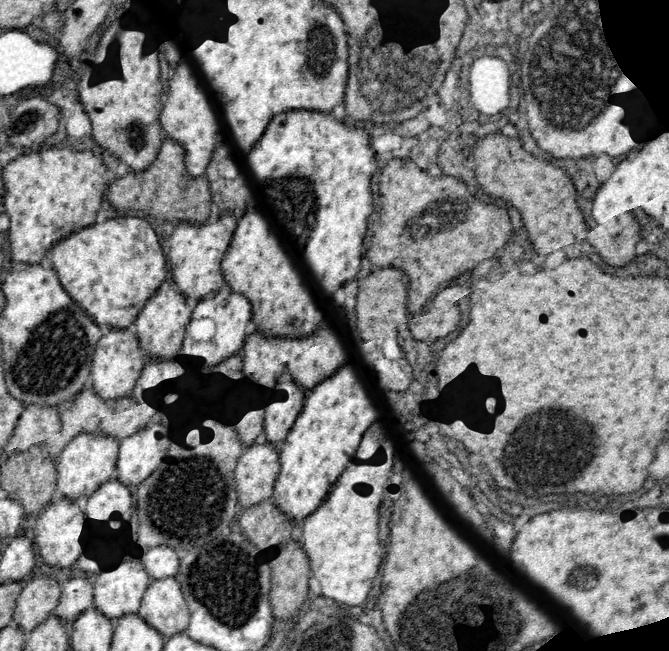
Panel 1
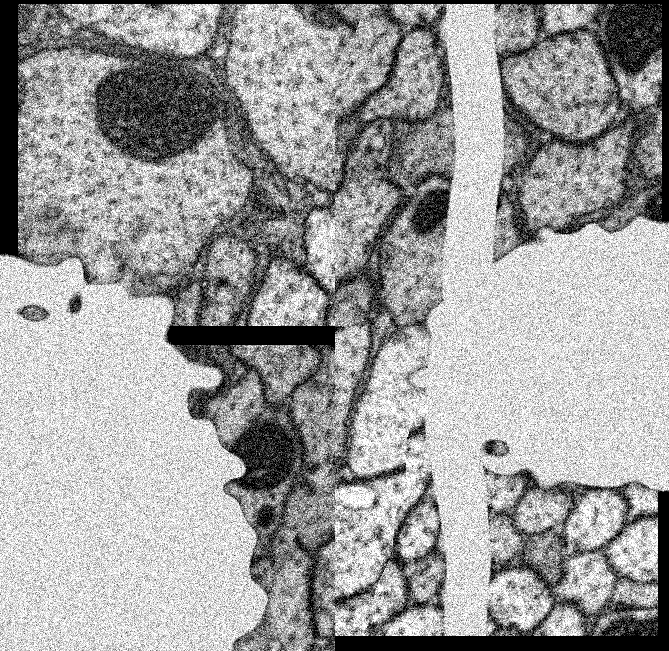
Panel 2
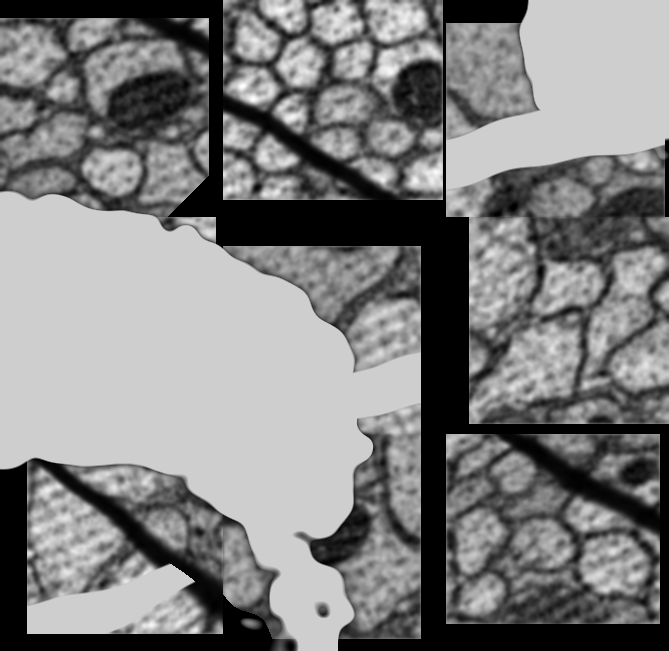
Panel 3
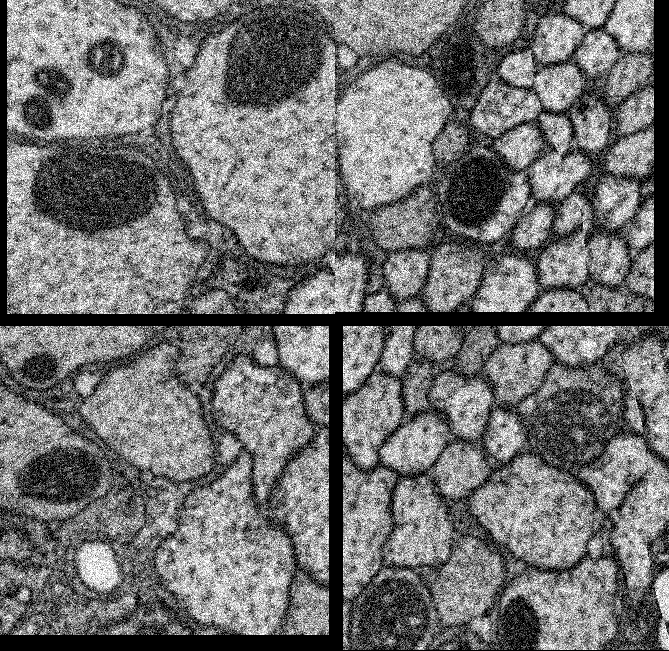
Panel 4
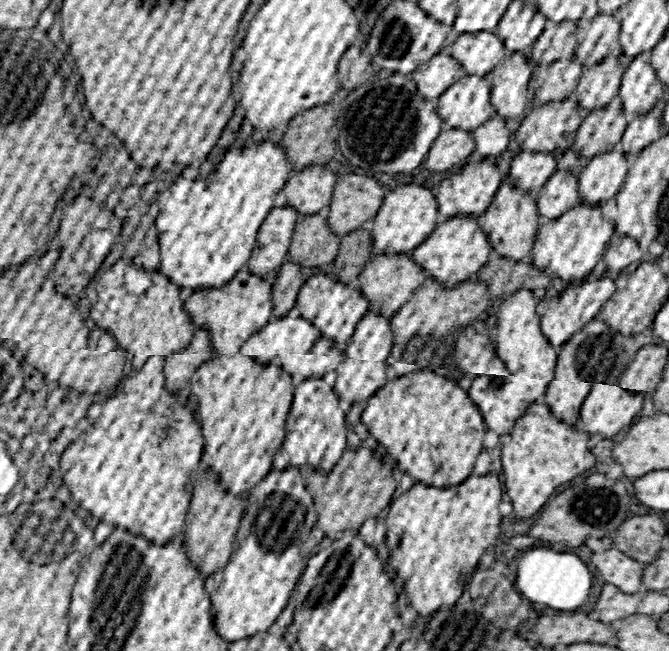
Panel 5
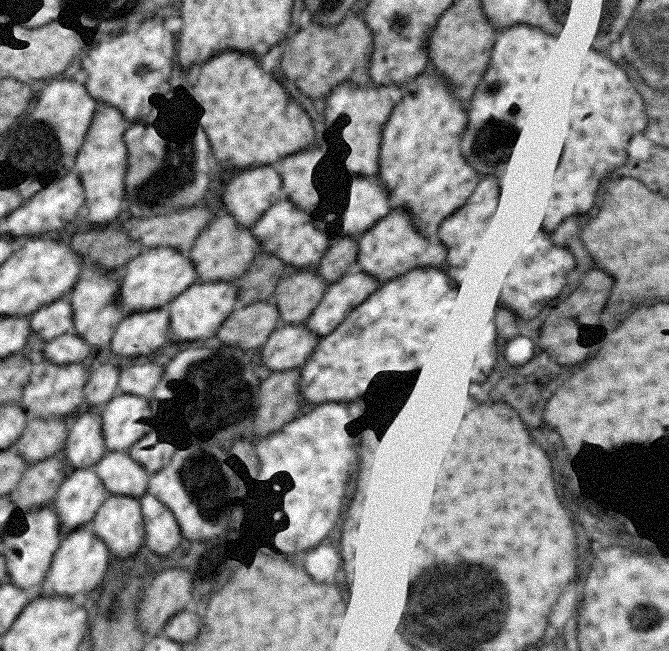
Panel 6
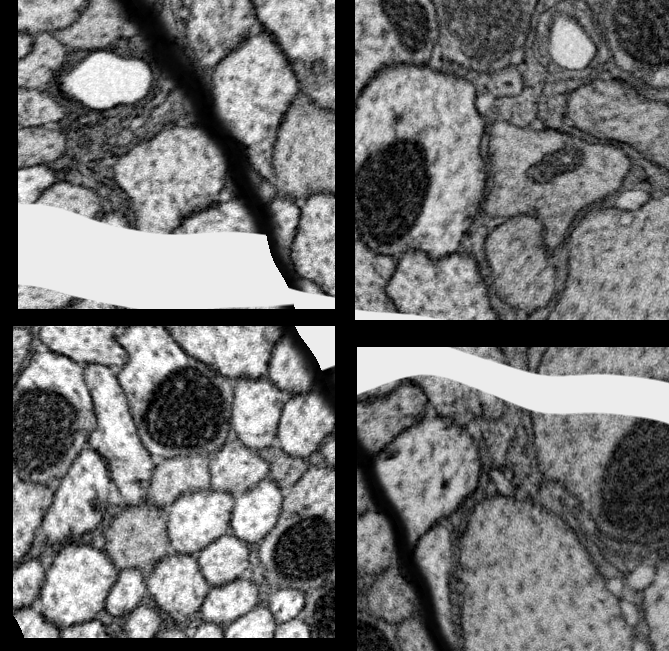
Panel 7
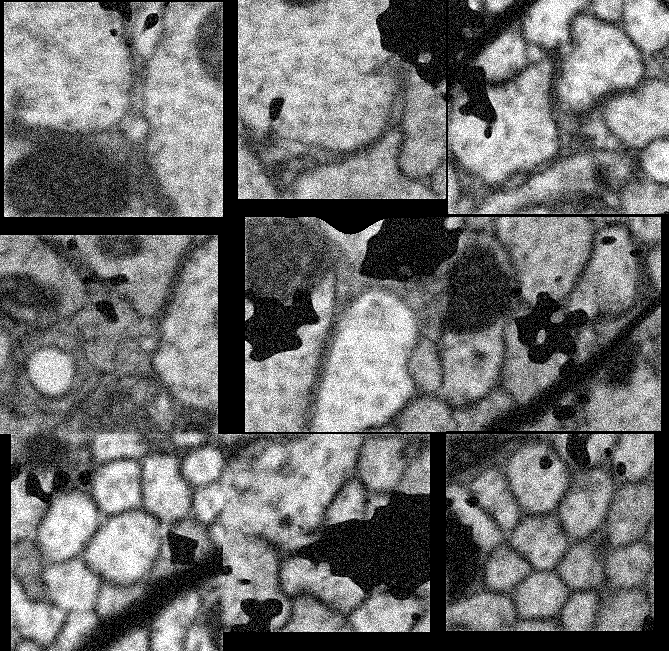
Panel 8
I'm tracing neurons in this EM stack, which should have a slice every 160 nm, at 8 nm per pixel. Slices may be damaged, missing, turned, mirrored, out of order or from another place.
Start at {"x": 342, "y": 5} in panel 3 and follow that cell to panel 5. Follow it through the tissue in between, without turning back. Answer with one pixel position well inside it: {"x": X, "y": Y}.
{"x": 481, "y": 4}

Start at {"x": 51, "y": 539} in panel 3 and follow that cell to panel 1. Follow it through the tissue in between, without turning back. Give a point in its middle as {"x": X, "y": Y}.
{"x": 428, "y": 225}

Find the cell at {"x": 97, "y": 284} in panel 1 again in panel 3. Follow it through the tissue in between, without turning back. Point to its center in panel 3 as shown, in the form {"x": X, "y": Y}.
{"x": 487, "y": 272}

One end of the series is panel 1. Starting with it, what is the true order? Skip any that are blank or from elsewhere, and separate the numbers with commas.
1, 7, 8, 2, 6, 5, 4, 3

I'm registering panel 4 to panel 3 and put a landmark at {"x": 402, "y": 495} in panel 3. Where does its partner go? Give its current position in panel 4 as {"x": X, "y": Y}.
{"x": 530, "y": 567}

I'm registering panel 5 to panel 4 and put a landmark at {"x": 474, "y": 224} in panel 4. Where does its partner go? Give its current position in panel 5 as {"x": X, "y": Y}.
{"x": 372, "y": 166}

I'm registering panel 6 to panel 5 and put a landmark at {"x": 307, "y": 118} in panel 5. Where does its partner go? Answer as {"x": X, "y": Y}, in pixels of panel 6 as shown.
{"x": 289, "y": 399}

